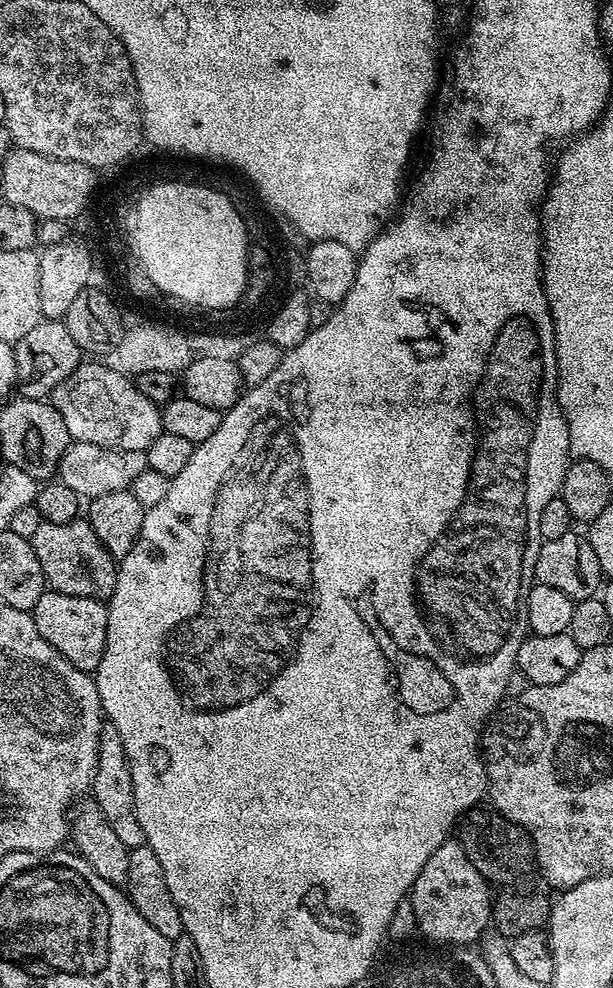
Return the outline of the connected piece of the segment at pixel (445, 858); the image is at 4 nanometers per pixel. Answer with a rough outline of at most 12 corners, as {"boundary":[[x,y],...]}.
{"boundary":[[449,838],[412,883],[416,923],[473,945],[494,893]]}

